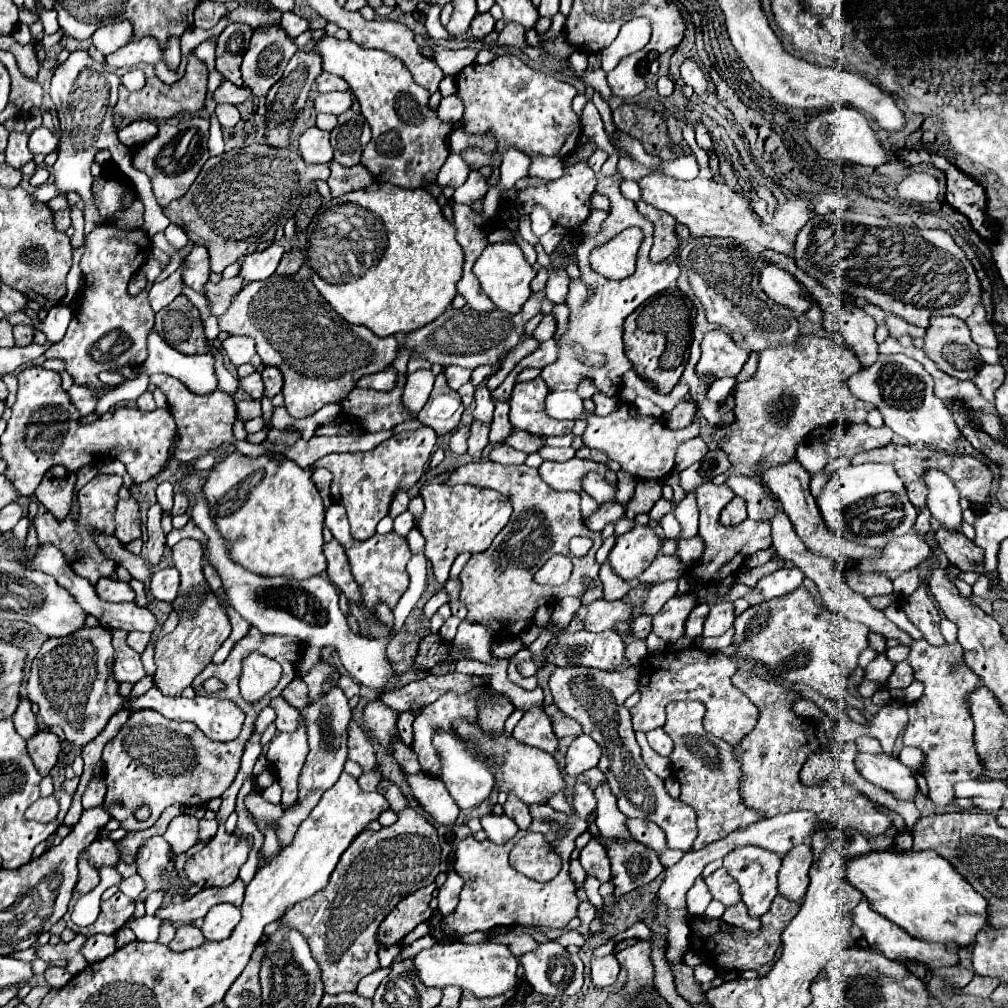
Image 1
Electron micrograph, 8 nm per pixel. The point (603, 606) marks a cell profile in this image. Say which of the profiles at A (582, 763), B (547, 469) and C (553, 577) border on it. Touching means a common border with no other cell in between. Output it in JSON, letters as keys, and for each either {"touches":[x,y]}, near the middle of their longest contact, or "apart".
{"A":"apart","B":"apart","C":"apart"}

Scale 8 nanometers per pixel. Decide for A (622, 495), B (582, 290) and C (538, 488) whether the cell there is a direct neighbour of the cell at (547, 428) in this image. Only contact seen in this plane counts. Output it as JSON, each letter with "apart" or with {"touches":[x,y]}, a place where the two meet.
{"A":"apart","B":{"touches":[545,382]},"C":"apart"}

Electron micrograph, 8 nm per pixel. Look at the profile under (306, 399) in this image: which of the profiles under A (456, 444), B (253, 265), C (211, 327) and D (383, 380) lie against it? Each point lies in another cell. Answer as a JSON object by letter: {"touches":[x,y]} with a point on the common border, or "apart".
{"A":"apart","B":{"touches":[262,279]},"C":{"touches":[218,325]},"D":{"touches":[372,373]}}

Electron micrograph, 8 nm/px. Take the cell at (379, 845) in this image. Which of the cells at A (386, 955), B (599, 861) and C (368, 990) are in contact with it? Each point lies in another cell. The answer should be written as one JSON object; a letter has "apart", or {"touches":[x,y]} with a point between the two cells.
{"A":{"touches":[378,957]},"B":"apart","C":{"touches":[365,976]}}

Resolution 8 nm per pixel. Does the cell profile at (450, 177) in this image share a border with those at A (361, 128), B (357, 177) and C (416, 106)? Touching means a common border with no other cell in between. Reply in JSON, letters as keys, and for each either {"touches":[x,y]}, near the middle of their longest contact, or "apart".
{"A":"apart","B":"apart","C":{"touches":[441,166]}}

